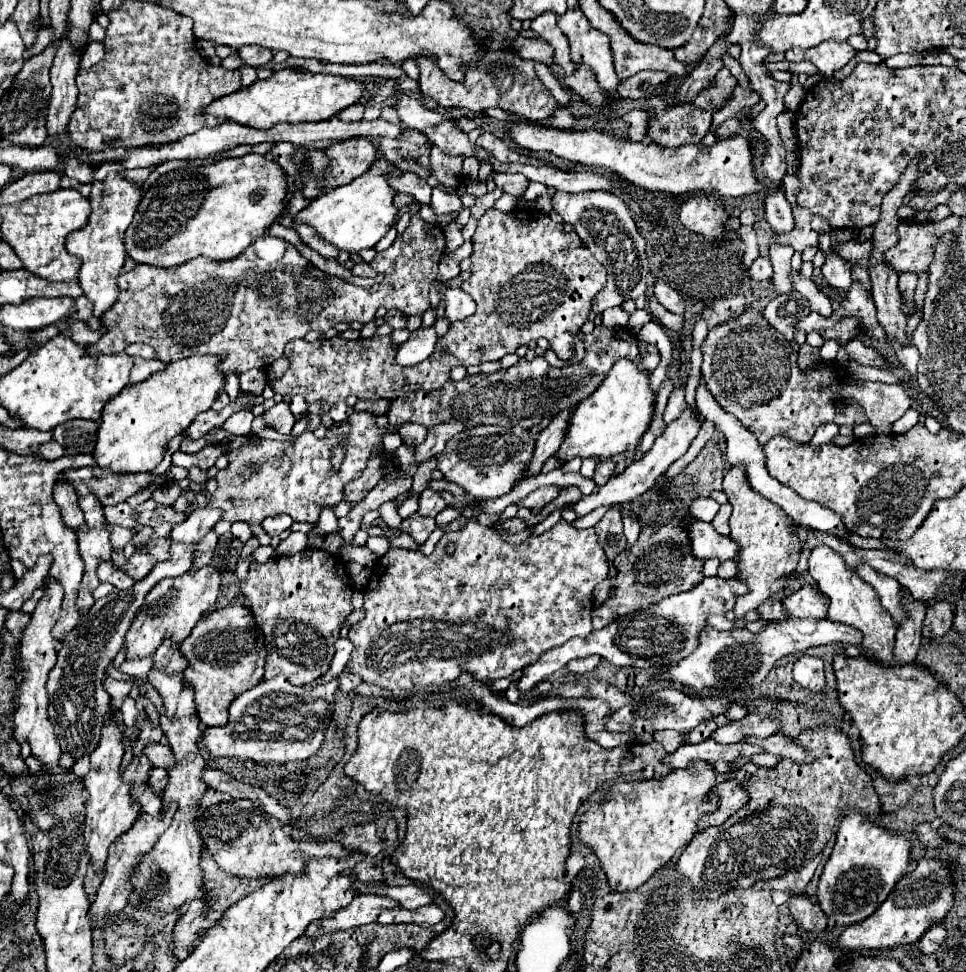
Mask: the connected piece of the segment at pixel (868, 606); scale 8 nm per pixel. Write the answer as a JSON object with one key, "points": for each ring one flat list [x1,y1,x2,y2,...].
{"points":[[819,544,811,550,809,556,809,574,815,582,815,586,831,598,829,606,829,620,845,622,855,626,857,630,863,632,865,640,859,648,863,650,873,650,877,654,877,662,889,666,893,662,893,646,895,646,895,624,889,612,881,608,881,600,877,600,877,592,873,592,871,584,865,584,861,576,857,576,855,570,849,570,845,566,845,560,841,554,837,554,833,548]]}

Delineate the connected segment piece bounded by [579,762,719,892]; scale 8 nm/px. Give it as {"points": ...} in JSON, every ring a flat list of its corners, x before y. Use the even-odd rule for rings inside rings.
{"points":[[697,762,689,764,689,768,669,772,663,778,651,778,651,780,637,780,627,784,613,784,607,790,607,796,597,806,591,806,579,822,579,840,587,844,595,856,599,858,607,878,609,886,619,892,635,890,657,870,663,868,671,858,675,858,695,836,697,832,697,820,703,814,717,810,717,798,709,798,709,792,713,790,717,774,713,772,713,764]]}

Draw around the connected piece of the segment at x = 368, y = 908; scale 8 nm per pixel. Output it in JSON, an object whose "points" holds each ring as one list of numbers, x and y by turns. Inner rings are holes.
{"points":[[355,894,351,904,341,908,341,912,335,912,333,916,325,920,315,920,309,924,305,936,307,938,317,938,335,930,347,930,363,924,377,922,377,916,385,908,401,908,399,902,387,898,387,896,377,896,377,894]]}

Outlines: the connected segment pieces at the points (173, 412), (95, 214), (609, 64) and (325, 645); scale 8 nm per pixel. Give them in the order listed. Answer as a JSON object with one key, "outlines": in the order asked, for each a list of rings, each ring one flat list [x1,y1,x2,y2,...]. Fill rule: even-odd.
{"outlines":[[[195,354,169,362,165,370,151,374,143,382,125,386,103,410,95,446,97,466,111,472,151,472,163,460,167,442,189,428,195,416,209,410,223,392,225,372,219,370,219,362,219,356]],[[109,172,105,180,93,182,89,196,93,212,89,216,87,226,67,236,67,252,83,260,83,266,79,270,79,282,85,296,95,306,95,316,103,316,117,302,119,296,117,278,127,258,123,236,133,220,133,214,141,198,143,198,143,182,129,182,119,172]],[[579,6,569,8,563,16,559,16,557,24,561,32,569,38,573,62,587,64,595,72,599,86,615,98,619,78,615,74,609,38,589,24]],[[305,548,295,556,273,556,265,564,253,562,249,566,247,578,241,582,241,590,251,604,257,626,261,626,265,634,267,650,265,680,283,674,291,684,305,686,325,676,335,654,333,642,339,638,339,630,345,618,353,612,351,576,347,574,347,566,341,562,341,558,319,548]]]}

